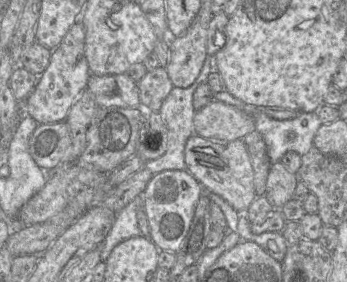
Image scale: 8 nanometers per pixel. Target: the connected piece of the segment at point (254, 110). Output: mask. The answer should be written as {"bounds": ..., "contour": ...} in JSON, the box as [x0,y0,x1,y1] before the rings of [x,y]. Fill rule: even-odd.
{"bounds":[214,91,322,164],"contour":[[[227,91],[214,93],[214,98],[215,100],[241,109],[254,119],[255,130],[257,130],[262,135],[267,147],[268,157],[272,164],[281,161],[283,155],[288,151],[295,151],[301,156],[306,154],[312,148],[312,146],[314,146],[314,137],[322,125],[322,122],[316,111],[301,112],[294,118],[278,120],[270,117],[263,109],[271,107],[258,107],[247,104],[234,97]]]}

